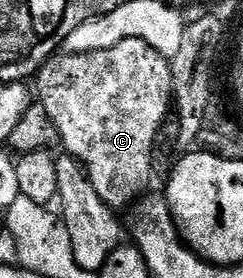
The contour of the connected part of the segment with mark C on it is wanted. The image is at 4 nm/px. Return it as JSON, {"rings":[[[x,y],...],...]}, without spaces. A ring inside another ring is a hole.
{"rings":[[[129,39],[123,40],[123,42],[115,44],[113,48],[103,51],[89,52],[86,55],[62,54],[60,57],[54,57],[41,68],[36,79],[37,87],[41,90],[41,102],[39,103],[43,108],[43,114],[57,127],[60,142],[62,144],[65,143],[66,149],[73,154],[70,156],[81,164],[89,184],[95,189],[95,193],[99,193],[101,200],[114,209],[120,209],[120,207],[125,206],[125,208],[128,208],[138,202],[146,194],[147,188],[145,186],[148,185],[149,178],[153,175],[153,150],[157,147],[157,138],[161,135],[161,126],[164,125],[165,118],[168,115],[170,118],[171,108],[175,103],[173,97],[173,68],[170,60],[161,56],[151,45],[147,45],[146,41]]]}

